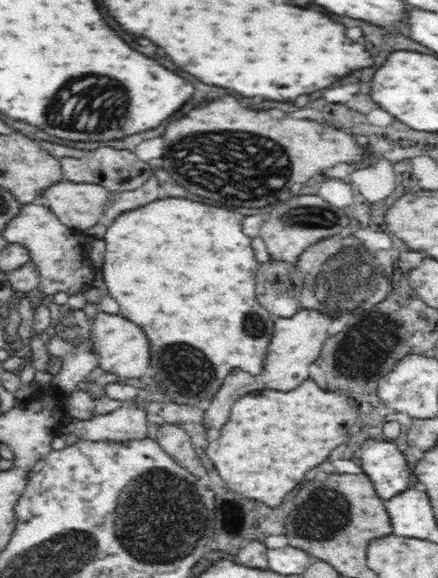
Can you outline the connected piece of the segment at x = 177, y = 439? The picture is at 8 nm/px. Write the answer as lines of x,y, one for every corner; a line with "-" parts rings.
165,424
158,427
158,443
174,456
180,464
186,466
194,475
206,473
200,457
196,454
196,449
192,445
192,438
185,428
178,425

